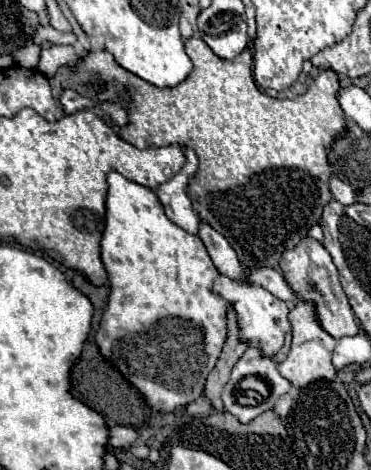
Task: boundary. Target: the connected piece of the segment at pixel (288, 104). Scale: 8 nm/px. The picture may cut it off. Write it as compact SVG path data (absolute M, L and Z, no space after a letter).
M192 36L184 42L186 54L194 64L190 76L174 88L158 88L124 70L106 50L90 50L78 60L78 70L72 66L58 68L58 84L72 88L74 92L94 102L122 100L124 92L130 92L130 100L124 102L128 112L128 126L116 128L116 134L136 148L152 146L188 146L198 156L198 172L188 182L188 198L196 216L218 230L242 258L246 266L278 266L282 248L292 248L308 234L308 228L322 216L322 208L330 202L328 178L332 174L328 166L328 150L332 138L344 130L344 114L334 94L338 92L338 76L332 70L320 70L320 74L308 82L304 94L294 100L270 98L260 92L252 78L252 54L244 50L234 60L218 58L208 44Z

